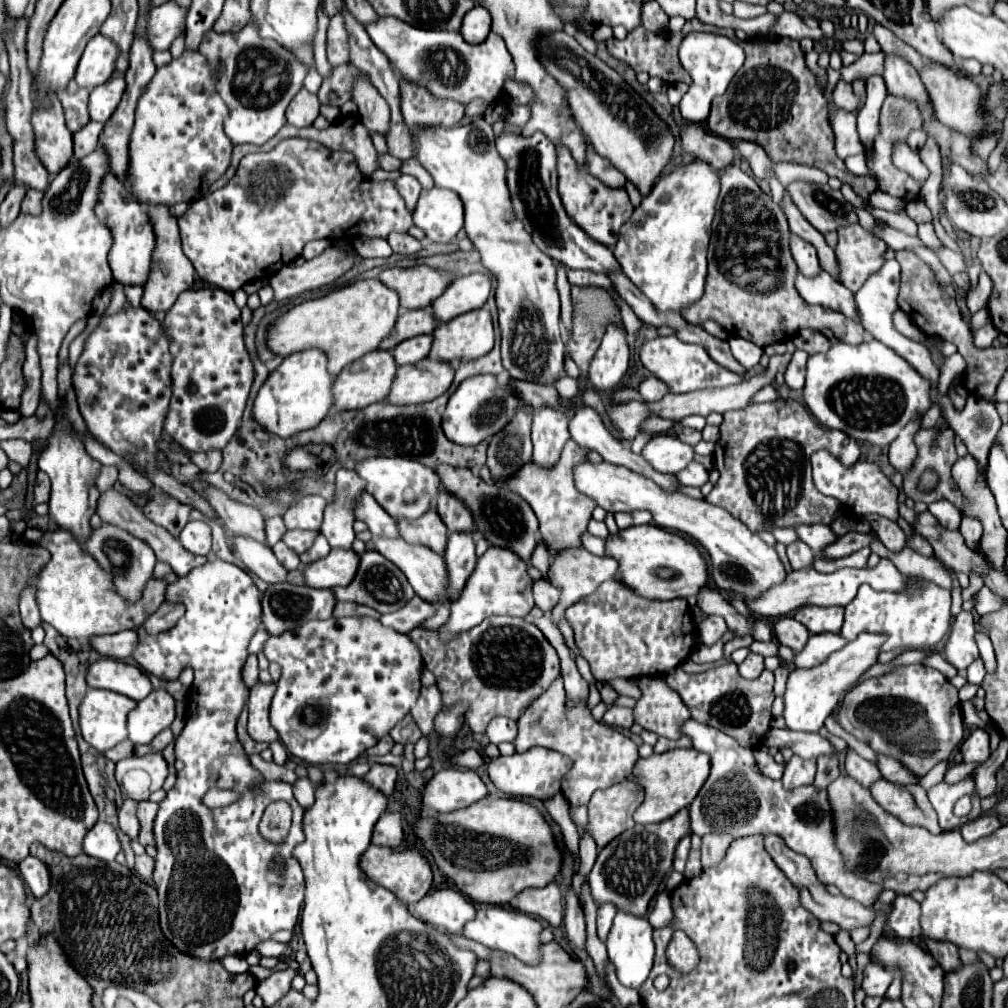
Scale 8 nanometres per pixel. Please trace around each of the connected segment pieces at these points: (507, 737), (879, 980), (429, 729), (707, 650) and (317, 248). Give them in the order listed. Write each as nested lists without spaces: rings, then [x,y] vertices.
[[[493,718],[485,734],[487,734],[489,742],[493,742],[493,744],[513,742],[517,736],[517,722],[509,720],[509,718]]]
[[[867,964],[863,970],[863,990],[867,996],[883,996],[893,982],[893,974],[877,964]]]
[[[431,686],[431,688],[423,688],[421,690],[421,696],[417,700],[417,704],[411,708],[411,716],[415,718],[417,726],[421,728],[421,732],[427,736],[427,734],[433,734],[435,732],[435,716],[443,712],[443,702],[441,702],[441,694],[439,694],[439,688],[437,686]]]
[[[727,630],[725,636],[723,636],[719,642],[715,642],[713,646],[705,646],[705,644],[697,646],[697,648],[693,650],[693,654],[691,654],[691,660],[697,662],[697,664],[719,662],[719,660],[723,658],[723,646],[725,646],[725,642],[729,642],[731,638],[735,638],[735,634],[733,634],[731,630]]]
[[[313,240],[313,242],[309,242],[309,244],[303,248],[301,258],[303,258],[303,260],[311,260],[311,258],[319,256],[327,246],[329,246],[327,240]]]

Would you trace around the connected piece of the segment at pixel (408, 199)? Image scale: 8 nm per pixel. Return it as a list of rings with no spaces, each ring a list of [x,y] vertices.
[[[405,174],[395,184],[397,184],[397,190],[403,196],[407,208],[413,212],[415,210],[415,204],[417,204],[417,198],[419,198],[419,192],[421,192],[421,184],[417,182],[417,178],[405,176]]]

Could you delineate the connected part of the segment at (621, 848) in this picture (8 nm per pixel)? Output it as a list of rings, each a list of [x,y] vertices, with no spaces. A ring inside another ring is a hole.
[[[683,808],[675,816],[657,824],[635,824],[615,840],[611,840],[597,856],[589,874],[591,894],[595,902],[613,902],[619,910],[645,916],[661,882],[673,870],[673,854],[681,838],[689,834],[689,810]]]

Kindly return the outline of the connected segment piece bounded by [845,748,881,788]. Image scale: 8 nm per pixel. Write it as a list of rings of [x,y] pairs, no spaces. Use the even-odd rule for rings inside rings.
[[[847,750],[845,754],[845,772],[857,780],[863,788],[871,788],[871,784],[875,784],[877,780],[881,780],[879,768],[867,760],[863,760],[855,750]]]

